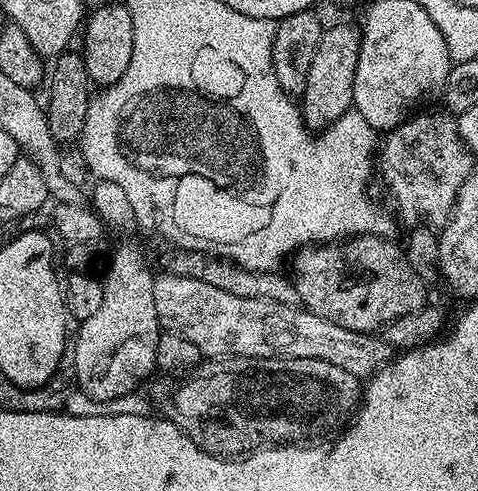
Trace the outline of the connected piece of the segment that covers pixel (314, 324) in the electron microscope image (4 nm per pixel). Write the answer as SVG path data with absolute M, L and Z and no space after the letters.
M168 272L162 273L155 284L155 312L159 316L162 327L170 334L183 336L183 340L191 340L195 348L199 348L202 356L209 360L219 358L282 358L283 360L327 360L327 364L335 364L356 378L368 380L378 374L384 366L389 365L395 357L394 347L376 333L355 332L343 328L339 324L331 324L331 320L323 320L323 316L315 316L310 310L300 305L288 306L275 304L273 300L256 298L243 300L243 296L231 296L231 292L222 292L212 284L203 284L201 278L188 278Z

